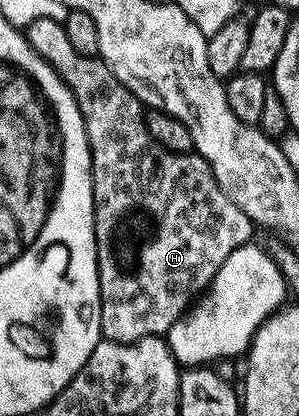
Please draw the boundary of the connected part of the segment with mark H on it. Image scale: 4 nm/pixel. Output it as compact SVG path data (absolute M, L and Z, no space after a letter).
M42 18L25 28L27 43L61 76L73 92L87 129L91 149L91 183L95 209L95 251L99 265L101 328L108 342L136 342L166 335L167 329L186 314L197 296L210 286L213 276L237 248L252 241L253 223L217 184L210 164L194 152L174 154L161 148L145 128L144 103L113 76L102 58L81 56L65 36L62 22Z

